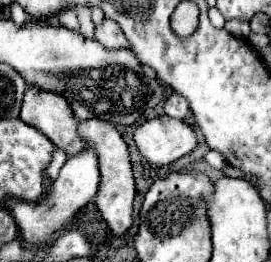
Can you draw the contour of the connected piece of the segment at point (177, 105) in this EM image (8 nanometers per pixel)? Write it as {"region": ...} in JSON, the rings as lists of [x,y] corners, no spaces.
{"region":[[[173,93],[173,95],[169,95],[165,99],[163,111],[165,111],[165,115],[169,115],[173,119],[187,119],[187,115],[189,115],[189,103],[187,103],[185,97]]]}

